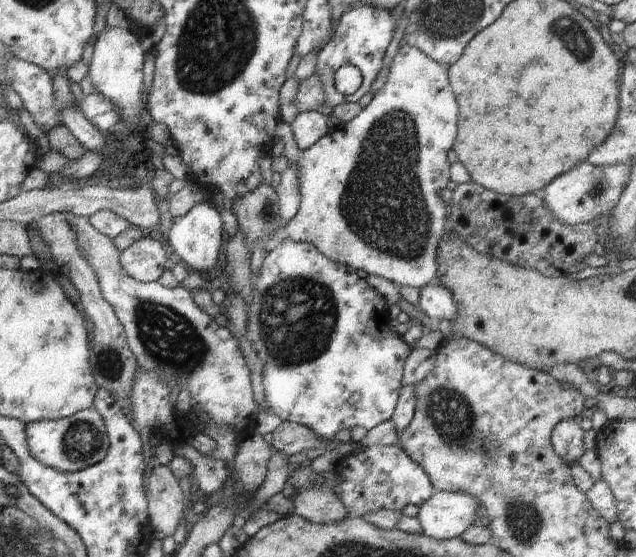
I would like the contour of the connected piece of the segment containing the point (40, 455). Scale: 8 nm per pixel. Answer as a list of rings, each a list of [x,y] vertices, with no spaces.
[[[91,406],[71,417],[58,420],[41,420],[26,424],[27,449],[33,457],[49,469],[63,473],[83,471],[105,459],[109,447],[109,438],[103,417]]]

